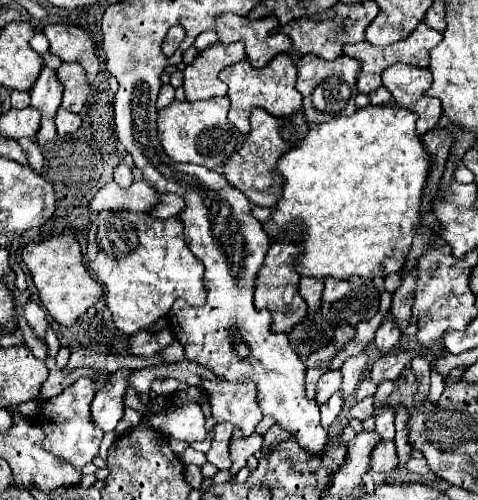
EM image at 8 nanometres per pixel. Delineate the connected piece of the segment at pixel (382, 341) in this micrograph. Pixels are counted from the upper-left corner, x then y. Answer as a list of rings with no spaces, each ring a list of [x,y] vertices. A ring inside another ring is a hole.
[[[387,312],[387,316],[383,318],[379,330],[375,332],[375,346],[383,354],[387,354],[387,352],[391,352],[395,348],[395,344],[399,342],[399,338],[401,338],[401,330],[395,324],[395,316],[391,312]]]

